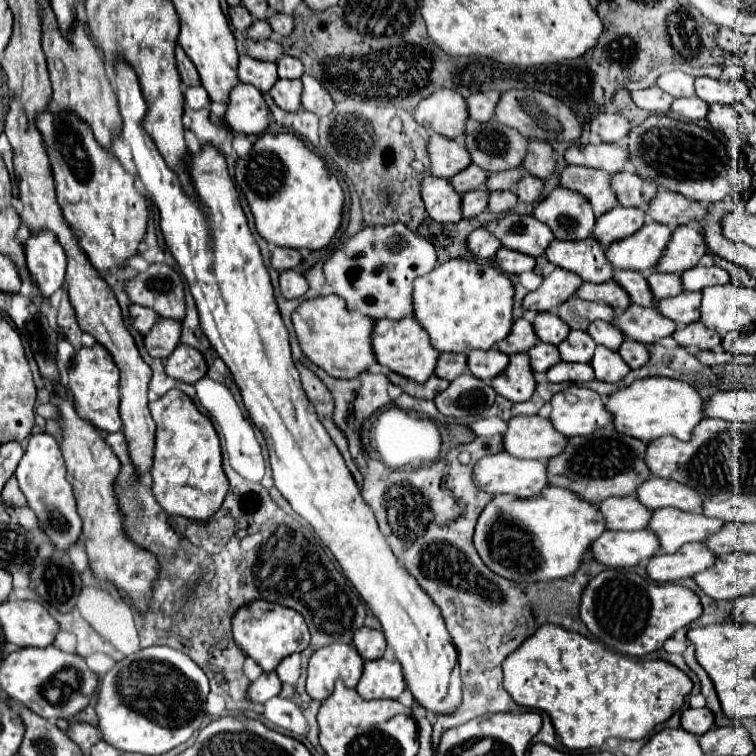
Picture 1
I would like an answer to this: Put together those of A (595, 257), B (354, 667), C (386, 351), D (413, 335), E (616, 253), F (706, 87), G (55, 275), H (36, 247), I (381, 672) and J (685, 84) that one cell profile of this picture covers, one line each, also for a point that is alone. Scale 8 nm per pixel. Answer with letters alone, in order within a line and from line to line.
A
B
C D
E
F
G H
I
J

